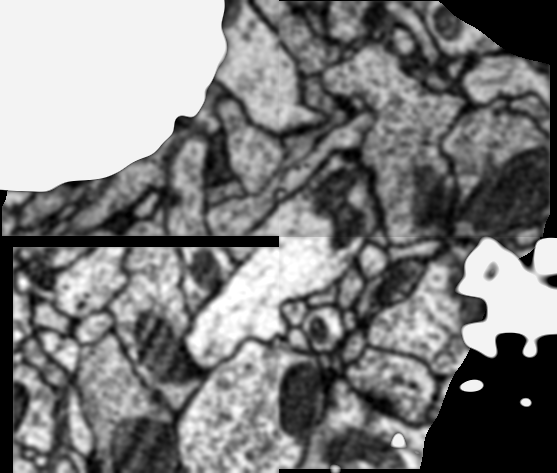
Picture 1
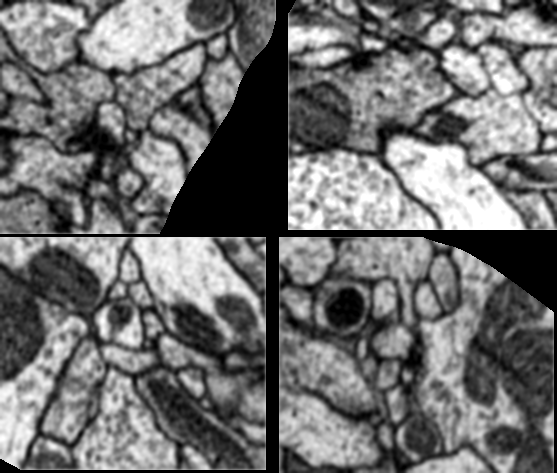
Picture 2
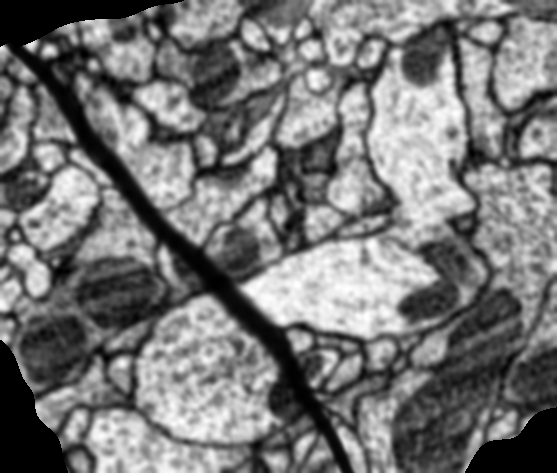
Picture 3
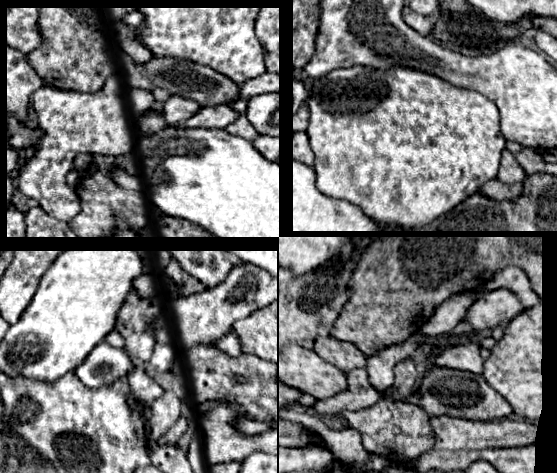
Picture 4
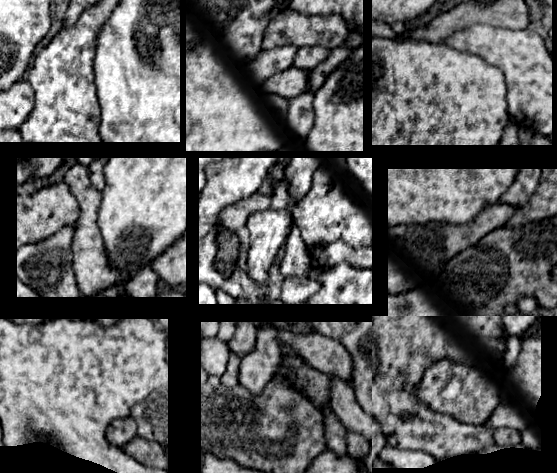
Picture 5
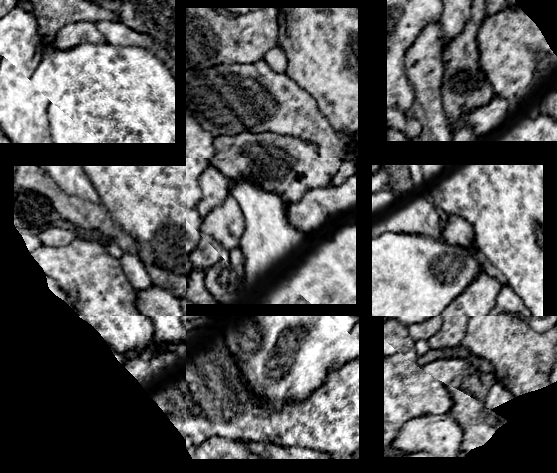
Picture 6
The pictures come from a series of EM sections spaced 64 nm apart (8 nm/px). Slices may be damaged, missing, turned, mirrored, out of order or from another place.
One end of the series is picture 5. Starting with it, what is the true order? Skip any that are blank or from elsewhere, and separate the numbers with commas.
5, 6, 3, 1, 4, 2

